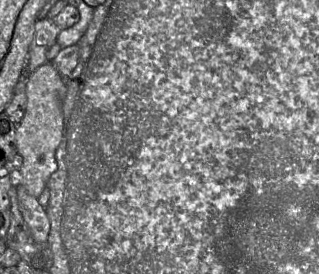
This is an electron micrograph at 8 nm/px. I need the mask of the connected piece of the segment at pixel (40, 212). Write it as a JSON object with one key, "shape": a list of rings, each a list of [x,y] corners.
{"shape":[[[21,184],[16,185],[16,192],[20,211],[33,239],[37,243],[48,244],[50,221],[45,208]]]}

